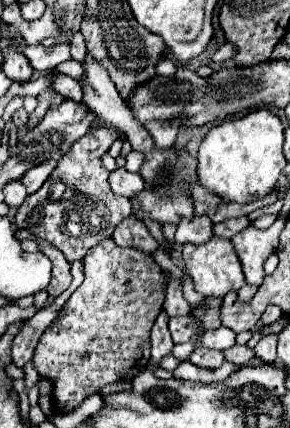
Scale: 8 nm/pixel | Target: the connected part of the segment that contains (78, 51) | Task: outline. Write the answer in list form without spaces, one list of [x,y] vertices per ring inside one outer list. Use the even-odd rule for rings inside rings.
[[[76,33],[76,35],[74,35],[72,45],[70,45],[70,53],[72,53],[72,59],[76,59],[78,63],[84,63],[84,57],[86,57],[86,43],[84,43],[82,33]]]

